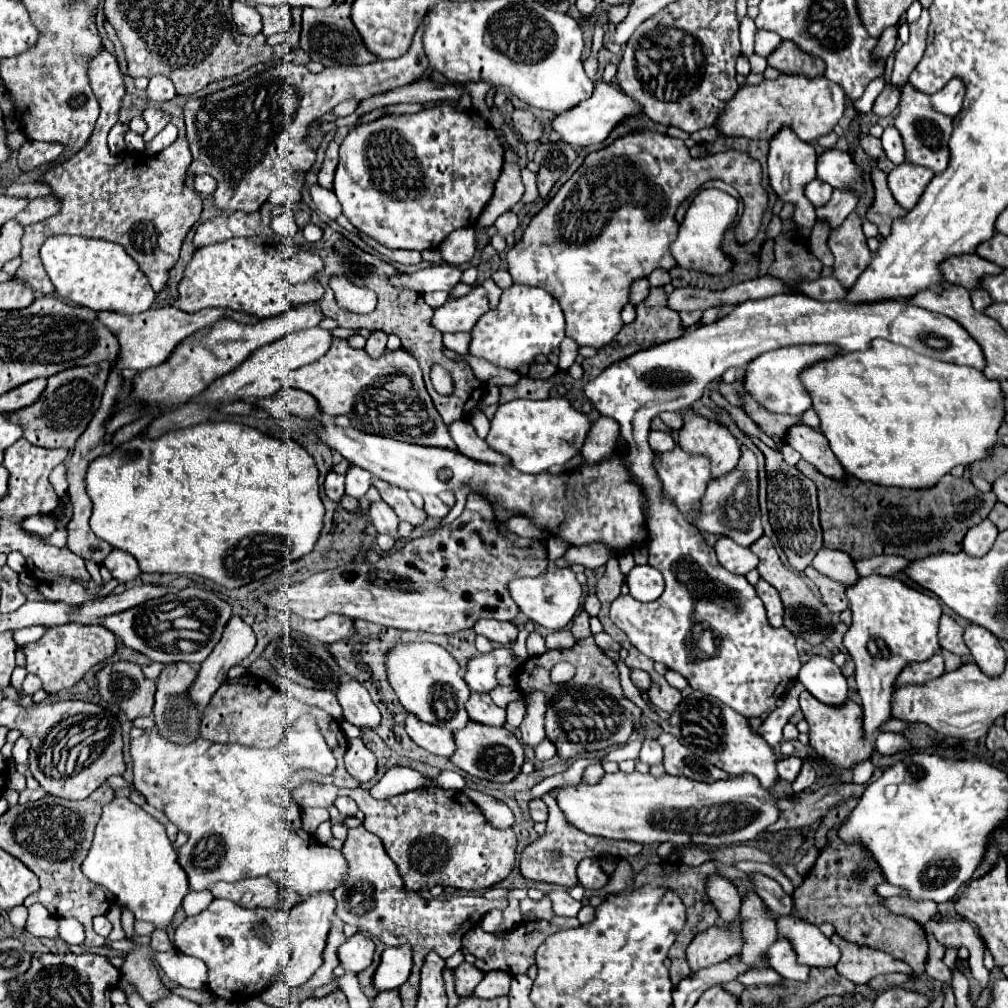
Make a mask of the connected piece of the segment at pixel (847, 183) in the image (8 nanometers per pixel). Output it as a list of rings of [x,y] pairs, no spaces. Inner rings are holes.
[[[842,149],[824,151],[818,157],[818,179],[830,183],[832,187],[850,187],[862,195],[862,171],[854,163],[852,155]]]

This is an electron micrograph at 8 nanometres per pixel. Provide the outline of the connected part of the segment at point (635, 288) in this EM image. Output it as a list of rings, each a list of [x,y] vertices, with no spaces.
[[[636,279],[636,283],[632,283],[632,295],[630,295],[630,303],[638,305],[646,295],[648,295],[650,283],[646,279]]]

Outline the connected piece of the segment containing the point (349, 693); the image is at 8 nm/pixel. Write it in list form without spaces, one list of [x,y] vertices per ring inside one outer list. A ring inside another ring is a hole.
[[[344,677],[344,681],[338,687],[338,703],[344,709],[344,719],[350,721],[352,725],[360,727],[360,731],[376,729],[380,725],[380,711],[372,703],[368,691],[354,679]]]

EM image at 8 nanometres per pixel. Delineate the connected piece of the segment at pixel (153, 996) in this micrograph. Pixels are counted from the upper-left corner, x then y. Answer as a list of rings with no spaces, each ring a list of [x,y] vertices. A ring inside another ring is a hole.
[[[134,937],[142,947],[138,951],[130,951],[120,973],[122,983],[130,985],[150,1007],[168,997],[170,989],[160,981],[158,971],[154,967],[154,951],[148,947],[148,937]]]

